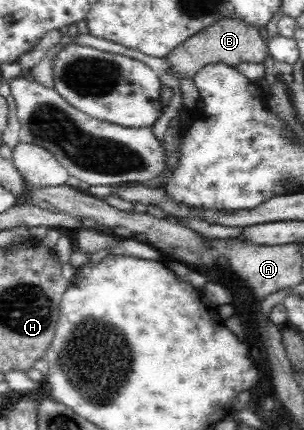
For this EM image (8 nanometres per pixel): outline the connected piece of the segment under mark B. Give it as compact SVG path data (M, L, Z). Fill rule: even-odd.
M233 17L218 20L215 24L195 33L195 36L191 36L165 56L168 64L167 73L177 80L181 78L194 80L201 69L208 64L223 63L234 67L242 62L261 63L267 54L267 47L263 40L255 25L245 24Z

